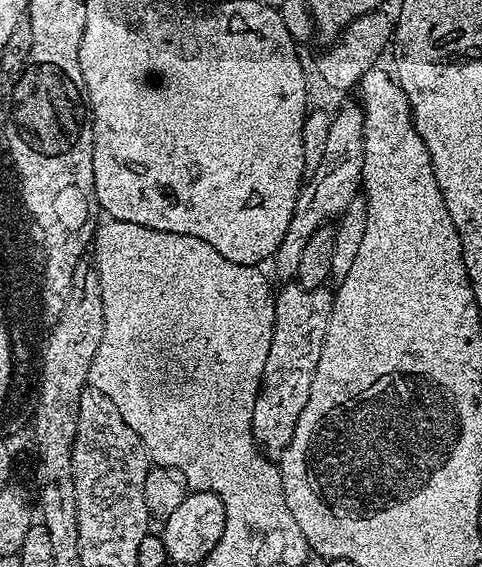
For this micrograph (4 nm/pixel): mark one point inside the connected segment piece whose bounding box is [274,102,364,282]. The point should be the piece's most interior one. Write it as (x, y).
(330, 187)

